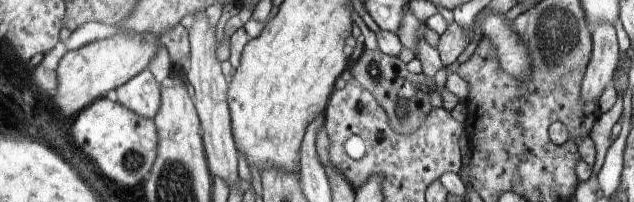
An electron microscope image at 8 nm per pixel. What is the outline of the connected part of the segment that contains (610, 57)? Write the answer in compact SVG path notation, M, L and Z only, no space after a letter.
M610 23L593 26L592 55L582 80L582 101L596 103L618 62L614 27Z

